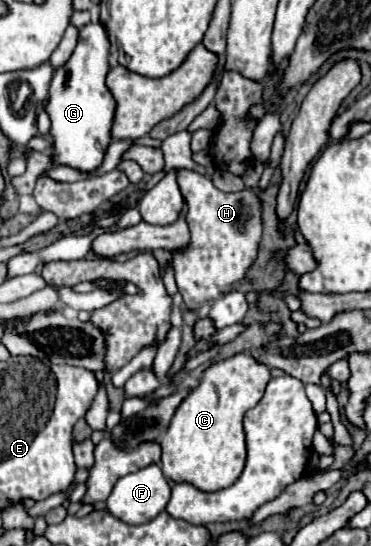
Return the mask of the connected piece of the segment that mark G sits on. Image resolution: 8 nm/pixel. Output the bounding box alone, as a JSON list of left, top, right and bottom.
[47,23,115,173]

